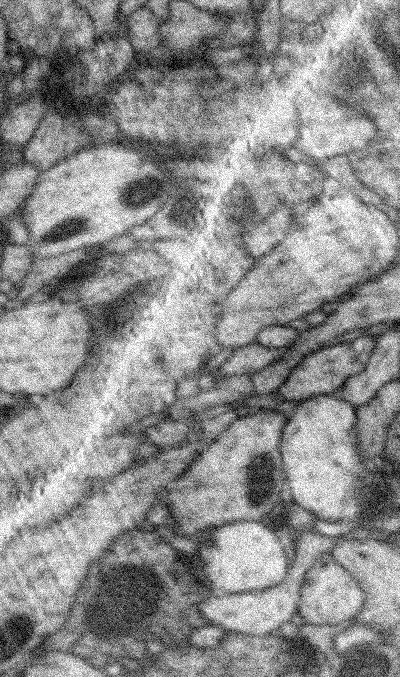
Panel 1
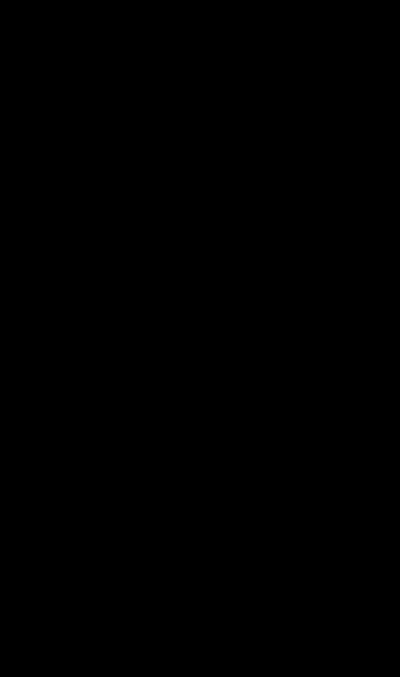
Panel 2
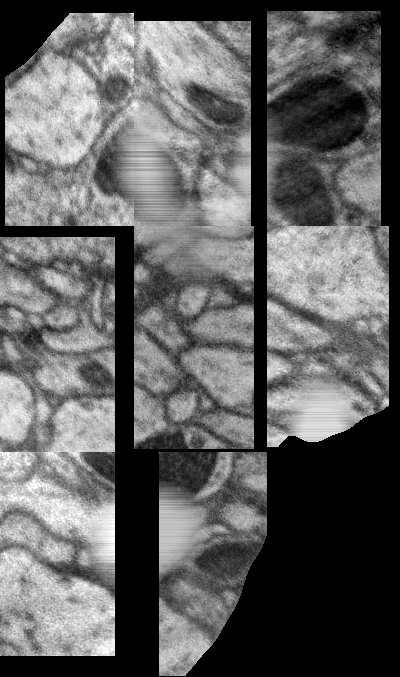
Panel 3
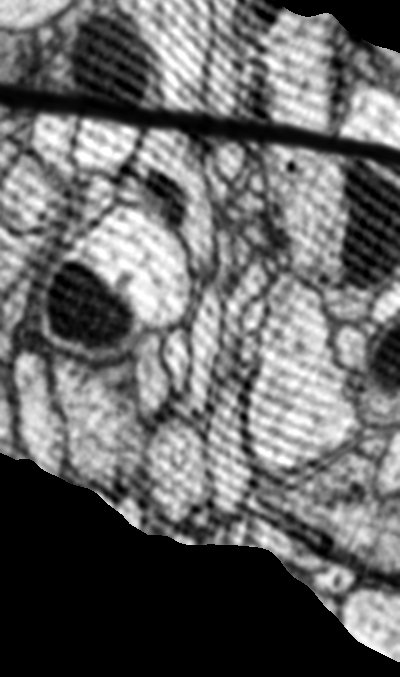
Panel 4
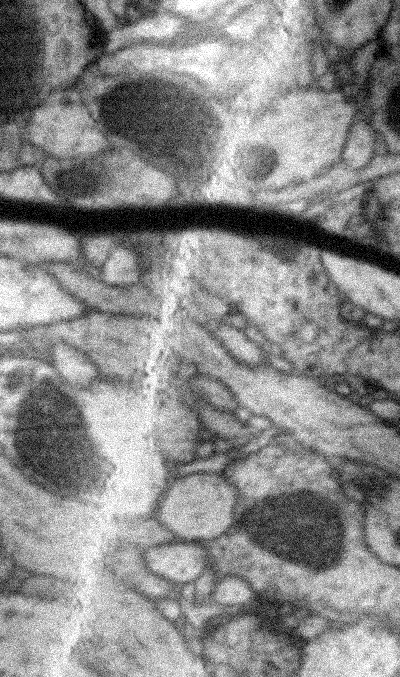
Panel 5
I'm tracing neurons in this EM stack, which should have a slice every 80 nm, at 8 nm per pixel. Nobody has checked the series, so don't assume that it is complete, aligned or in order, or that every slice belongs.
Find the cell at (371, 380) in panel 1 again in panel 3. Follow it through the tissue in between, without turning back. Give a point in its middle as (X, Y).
(183, 406)

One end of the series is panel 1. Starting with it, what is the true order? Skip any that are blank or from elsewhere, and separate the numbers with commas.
1, 4, 3, 5

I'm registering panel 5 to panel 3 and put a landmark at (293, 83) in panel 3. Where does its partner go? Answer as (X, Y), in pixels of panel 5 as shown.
(209, 84)

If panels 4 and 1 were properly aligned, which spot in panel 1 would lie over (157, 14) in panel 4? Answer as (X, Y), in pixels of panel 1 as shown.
(50, 585)

